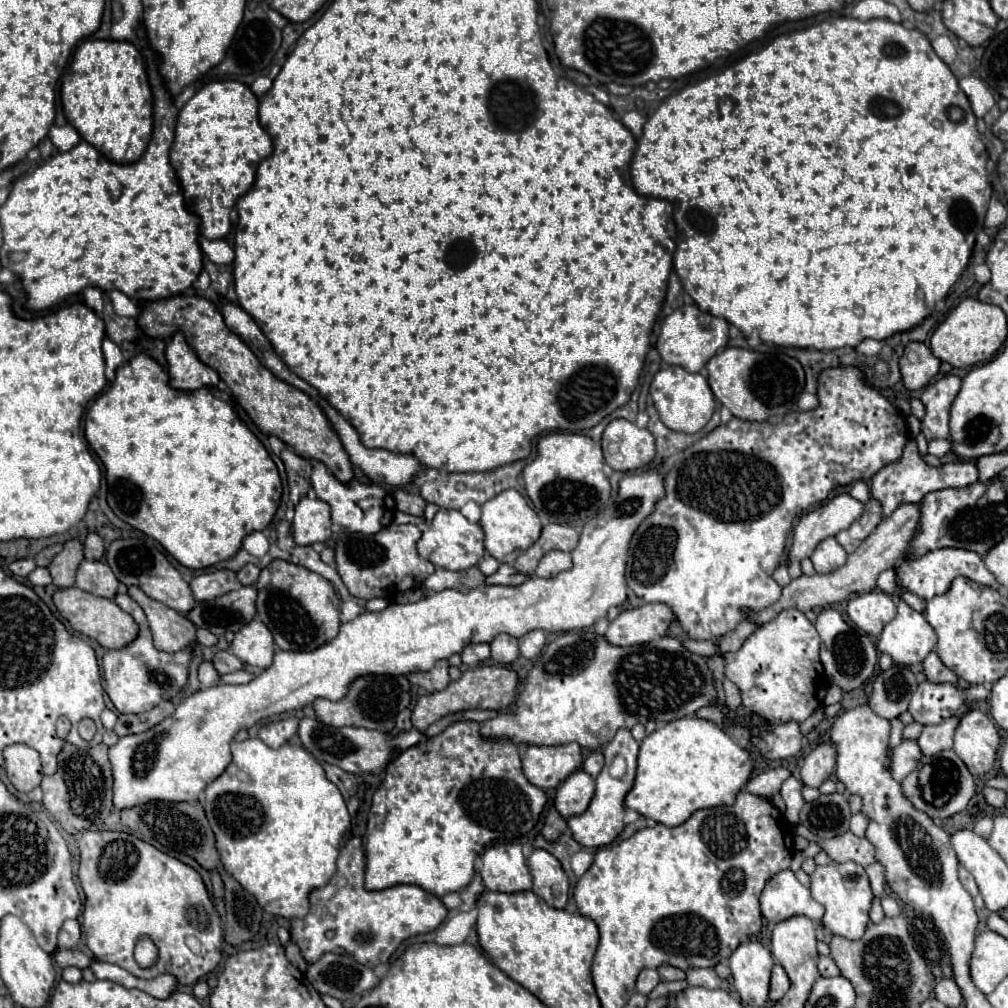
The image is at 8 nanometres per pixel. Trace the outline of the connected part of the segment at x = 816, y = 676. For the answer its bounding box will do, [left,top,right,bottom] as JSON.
[725,608,829,722]

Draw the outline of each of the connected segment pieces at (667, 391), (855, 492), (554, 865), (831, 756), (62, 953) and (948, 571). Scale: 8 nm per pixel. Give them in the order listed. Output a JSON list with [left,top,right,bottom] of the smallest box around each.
[[649,366,715,432],[849,481,871,503],[527,850,569,908],[801,742,837,788],[55,950,91,968],[895,548,1001,602]]

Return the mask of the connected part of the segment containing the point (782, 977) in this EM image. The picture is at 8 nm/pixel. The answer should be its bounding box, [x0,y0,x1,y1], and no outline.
[769,964,789,1002]

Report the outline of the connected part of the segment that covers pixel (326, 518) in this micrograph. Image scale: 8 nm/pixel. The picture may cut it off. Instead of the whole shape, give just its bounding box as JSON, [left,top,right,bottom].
[293,498,331,546]

